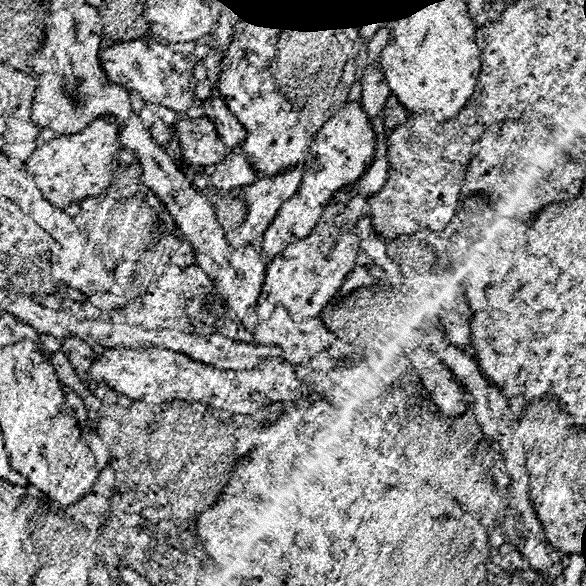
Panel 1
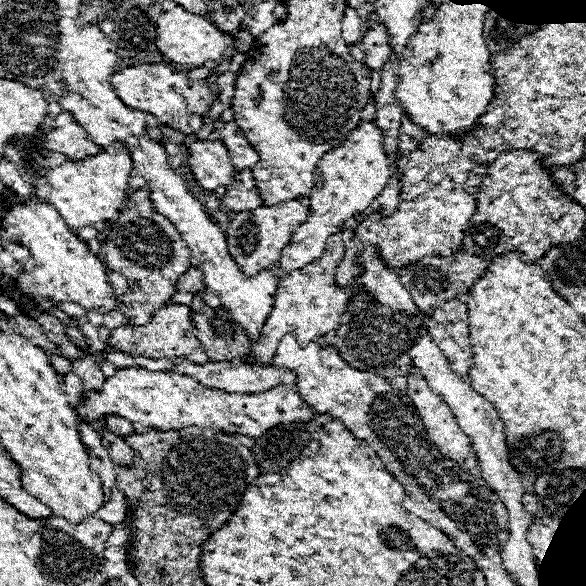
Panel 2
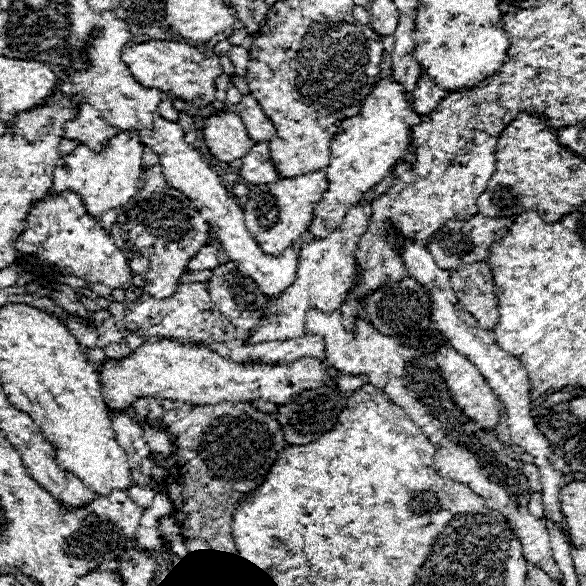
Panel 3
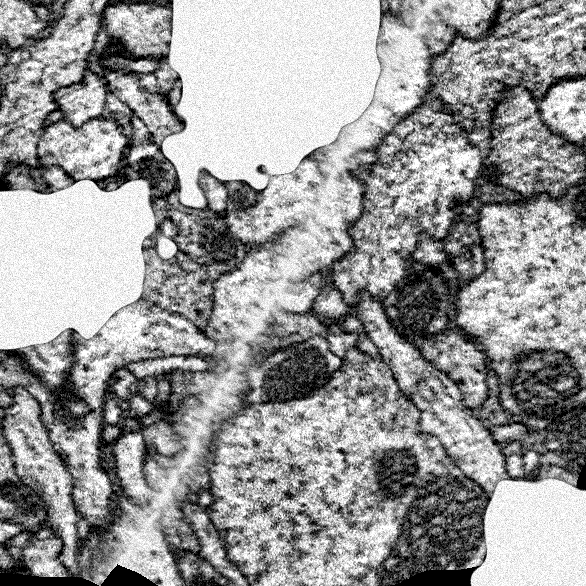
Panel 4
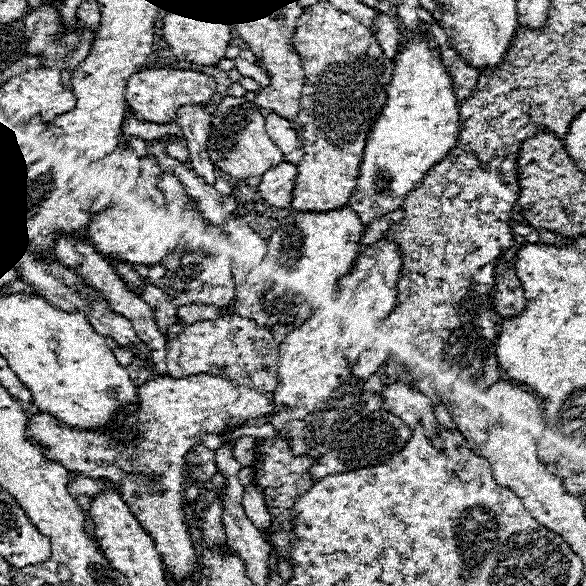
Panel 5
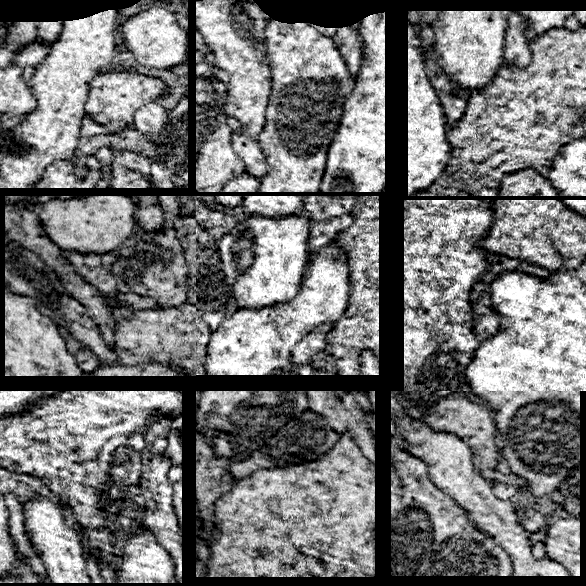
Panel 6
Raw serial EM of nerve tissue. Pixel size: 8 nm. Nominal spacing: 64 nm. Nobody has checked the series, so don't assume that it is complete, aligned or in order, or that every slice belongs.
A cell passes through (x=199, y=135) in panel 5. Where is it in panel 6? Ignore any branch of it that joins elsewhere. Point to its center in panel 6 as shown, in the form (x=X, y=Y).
(x=151, y=119)

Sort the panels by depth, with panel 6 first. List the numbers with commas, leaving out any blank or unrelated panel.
6, 5, 4, 3, 2, 1

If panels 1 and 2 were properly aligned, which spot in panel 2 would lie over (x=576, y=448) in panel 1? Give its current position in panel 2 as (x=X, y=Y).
(x=575, y=487)

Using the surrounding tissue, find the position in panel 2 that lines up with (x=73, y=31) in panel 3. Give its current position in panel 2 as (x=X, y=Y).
(x=61, y=51)

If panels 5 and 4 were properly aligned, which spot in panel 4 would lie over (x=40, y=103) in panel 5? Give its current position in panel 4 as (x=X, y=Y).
(x=13, y=26)

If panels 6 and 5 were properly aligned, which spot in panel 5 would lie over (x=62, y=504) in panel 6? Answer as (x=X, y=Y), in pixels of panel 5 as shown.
(x=135, y=508)

